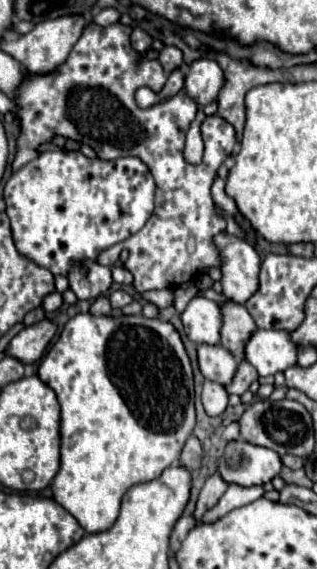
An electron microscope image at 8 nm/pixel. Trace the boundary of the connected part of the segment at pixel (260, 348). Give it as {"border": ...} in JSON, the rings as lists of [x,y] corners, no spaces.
{"border":[[[258,330],[246,344],[246,360],[260,376],[274,376],[294,366],[298,346],[292,342],[288,330]]]}

